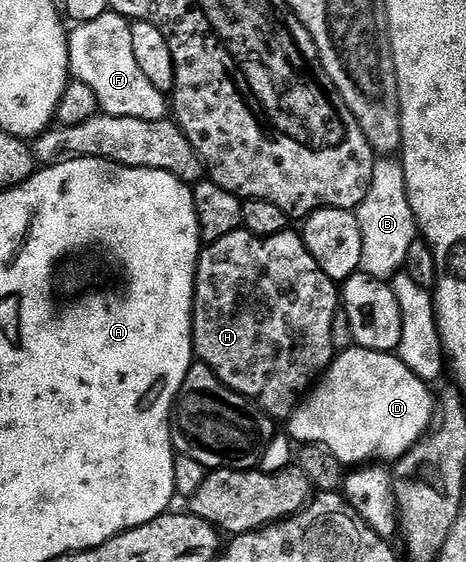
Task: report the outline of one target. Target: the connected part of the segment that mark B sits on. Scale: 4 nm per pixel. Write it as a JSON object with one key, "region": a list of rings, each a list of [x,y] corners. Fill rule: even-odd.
{"region":[[[396,158],[377,159],[366,198],[355,209],[358,226],[361,227],[362,256],[359,271],[370,278],[388,282],[402,271],[406,253],[418,239],[416,215],[410,206],[406,190],[406,174],[403,163]]]}

